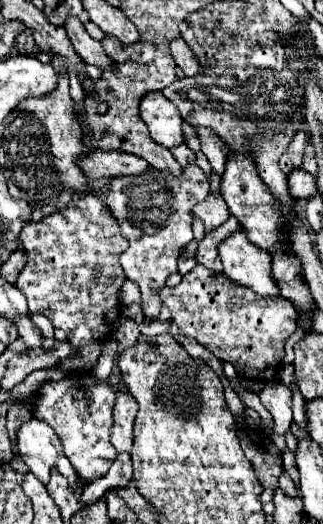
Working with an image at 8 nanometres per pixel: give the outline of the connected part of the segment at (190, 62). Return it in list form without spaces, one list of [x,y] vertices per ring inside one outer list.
[[[180,37],[174,39],[174,43],[170,43],[170,51],[172,51],[172,57],[174,57],[176,65],[184,71],[184,75],[192,77],[192,75],[196,75],[196,73],[202,71],[200,61],[196,61],[194,53],[188,49],[188,45]]]

